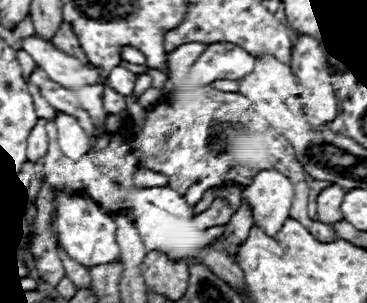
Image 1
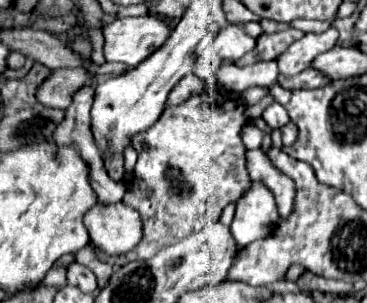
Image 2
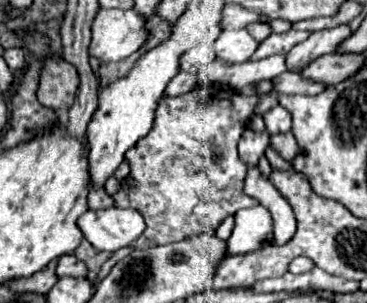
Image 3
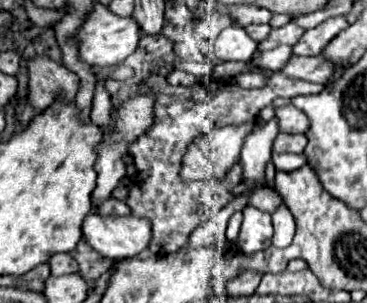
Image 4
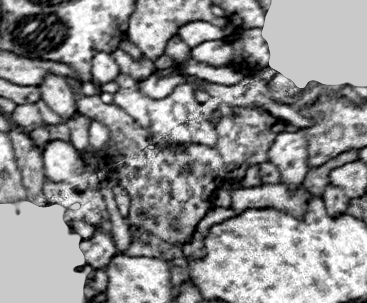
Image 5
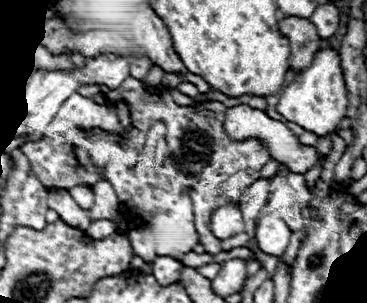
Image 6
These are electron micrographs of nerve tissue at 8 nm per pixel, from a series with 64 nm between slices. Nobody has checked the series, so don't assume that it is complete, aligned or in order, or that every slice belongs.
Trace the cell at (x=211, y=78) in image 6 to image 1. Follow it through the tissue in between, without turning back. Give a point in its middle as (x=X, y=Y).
(x=295, y=285)

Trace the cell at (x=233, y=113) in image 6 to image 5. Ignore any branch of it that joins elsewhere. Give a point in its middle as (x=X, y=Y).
(x=95, y=252)

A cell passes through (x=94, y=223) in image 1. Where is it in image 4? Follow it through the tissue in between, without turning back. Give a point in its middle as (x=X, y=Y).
(x=108, y=38)

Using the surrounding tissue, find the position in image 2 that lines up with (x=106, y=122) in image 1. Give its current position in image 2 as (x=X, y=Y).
(x=238, y=84)

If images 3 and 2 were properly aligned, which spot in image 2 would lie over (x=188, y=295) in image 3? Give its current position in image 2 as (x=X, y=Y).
(x=188, y=299)

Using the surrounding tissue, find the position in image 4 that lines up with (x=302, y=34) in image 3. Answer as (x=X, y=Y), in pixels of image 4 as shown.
(x=296, y=32)

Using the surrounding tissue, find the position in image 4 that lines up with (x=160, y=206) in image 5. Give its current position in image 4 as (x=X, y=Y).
(x=151, y=103)

